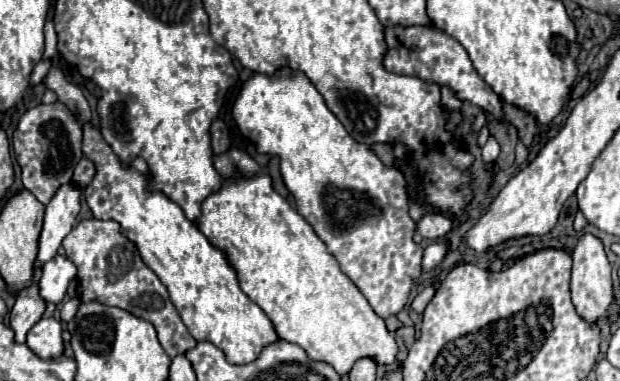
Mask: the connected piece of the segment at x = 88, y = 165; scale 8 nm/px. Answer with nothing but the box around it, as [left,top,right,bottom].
[73,156,95,188]

